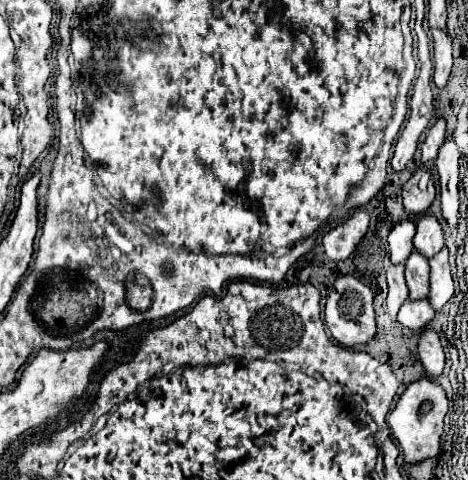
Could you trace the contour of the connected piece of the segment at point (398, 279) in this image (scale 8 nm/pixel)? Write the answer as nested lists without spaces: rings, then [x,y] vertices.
[[[391,266],[387,270],[387,286],[389,286],[389,296],[387,296],[387,310],[389,316],[395,318],[401,304],[407,300],[407,284],[405,284],[405,276],[403,276],[405,268],[403,266]]]

